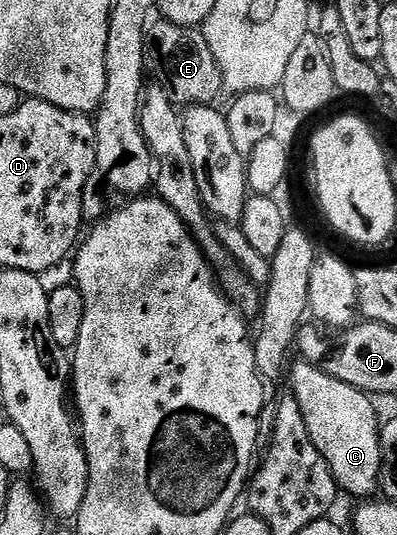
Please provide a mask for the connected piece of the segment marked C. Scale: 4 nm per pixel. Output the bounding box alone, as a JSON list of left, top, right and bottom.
[289,363,381,500]

